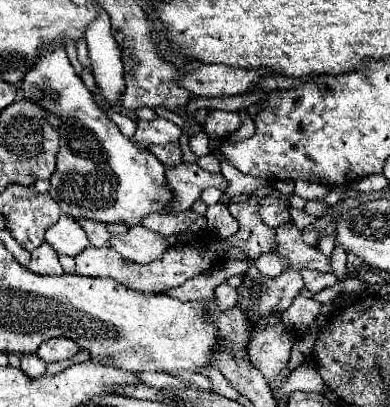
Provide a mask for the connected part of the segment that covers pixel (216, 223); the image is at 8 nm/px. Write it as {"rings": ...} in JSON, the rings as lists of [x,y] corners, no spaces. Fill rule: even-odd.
{"rings":[[[220,202],[208,208],[206,220],[208,220],[208,228],[218,232],[220,236],[232,236],[238,230],[238,222],[230,216],[228,208],[224,204],[220,204]]]}

